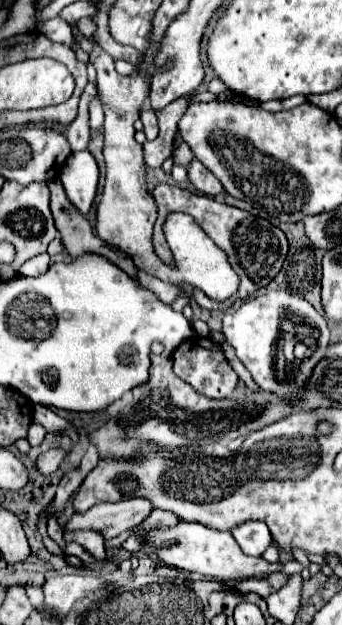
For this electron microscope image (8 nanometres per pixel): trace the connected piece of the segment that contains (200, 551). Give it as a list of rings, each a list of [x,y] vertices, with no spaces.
[[[182,519],[178,521],[176,527],[162,527],[156,531],[140,531],[136,529],[136,535],[142,541],[142,549],[146,555],[156,555],[162,565],[174,567],[178,571],[188,571],[188,573],[200,573],[204,577],[216,579],[224,585],[232,585],[242,579],[260,579],[264,575],[280,573],[284,563],[268,563],[266,559],[252,559],[244,555],[228,531],[216,531],[210,527],[204,527],[200,523],[184,523]]]

